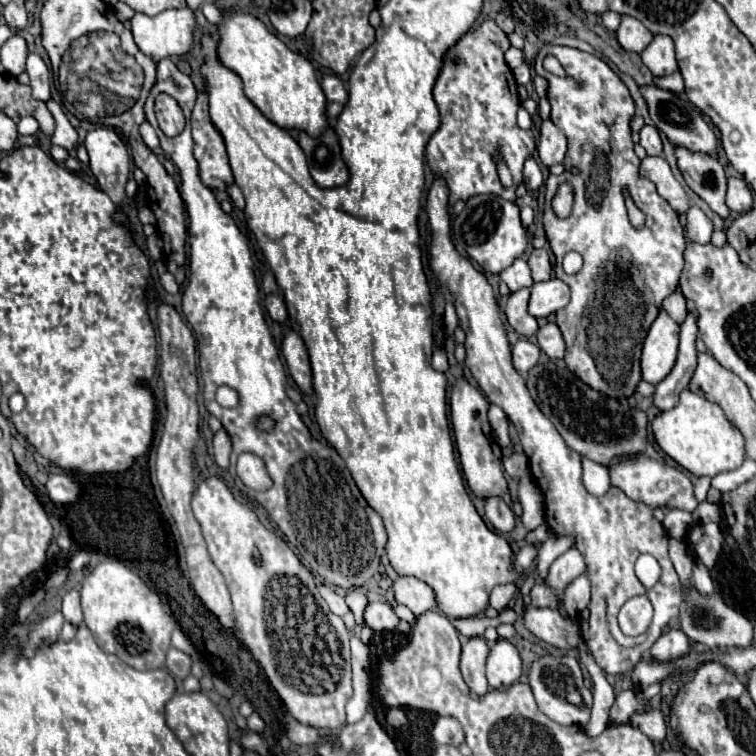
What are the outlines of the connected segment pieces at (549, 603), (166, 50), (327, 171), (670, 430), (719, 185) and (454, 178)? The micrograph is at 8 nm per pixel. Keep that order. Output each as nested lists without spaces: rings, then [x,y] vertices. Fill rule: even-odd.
[[[569,548],[551,564],[545,582],[535,584],[531,588],[531,602],[535,602],[535,606],[559,610],[563,604],[563,590],[567,590],[571,578],[577,578],[583,572],[585,572],[583,556],[579,554],[577,548]]]
[[[177,8],[165,10],[157,16],[135,14],[131,18],[131,32],[135,36],[135,44],[155,62],[181,56],[191,50],[195,30],[195,16],[193,10]]]
[[[333,128],[319,138],[309,138],[301,132],[299,146],[307,156],[311,178],[319,188],[337,188],[349,180],[349,170],[341,158],[341,146]]]
[[[683,390],[679,404],[667,412],[661,412],[651,422],[651,430],[661,450],[693,476],[715,476],[743,464],[745,442],[741,432],[729,424],[723,410],[715,402],[709,402],[705,396],[691,390]]]
[[[675,146],[677,168],[681,170],[689,188],[703,198],[713,212],[721,218],[729,216],[729,208],[725,206],[725,190],[727,190],[727,176],[723,172],[721,162],[703,152],[691,152],[683,146]]]
[[[485,20],[481,26],[475,30],[471,28],[467,34],[463,34],[455,46],[447,50],[443,56],[441,72],[437,76],[435,88],[433,88],[433,98],[439,106],[441,114],[441,126],[439,130],[431,136],[427,148],[425,148],[425,158],[435,174],[435,178],[443,178],[449,186],[449,206],[455,202],[463,200],[467,202],[473,196],[479,194],[499,194],[501,198],[513,202],[515,200],[515,190],[523,182],[523,164],[527,158],[533,156],[535,152],[535,138],[531,130],[523,130],[517,126],[517,110],[521,105],[518,94],[518,84],[515,80],[511,68],[507,66],[503,54],[511,48],[507,34],[499,30],[495,20]],[[505,162],[507,168],[513,174],[513,186],[503,188],[497,176],[497,164]]]

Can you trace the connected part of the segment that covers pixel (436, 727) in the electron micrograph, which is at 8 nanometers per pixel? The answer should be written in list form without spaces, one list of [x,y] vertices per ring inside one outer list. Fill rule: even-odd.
[[[439,716],[431,728],[431,736],[437,744],[453,744],[459,746],[463,742],[463,728],[451,716]]]

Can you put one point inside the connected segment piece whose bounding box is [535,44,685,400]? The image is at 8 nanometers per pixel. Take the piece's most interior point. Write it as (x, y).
(595, 118)

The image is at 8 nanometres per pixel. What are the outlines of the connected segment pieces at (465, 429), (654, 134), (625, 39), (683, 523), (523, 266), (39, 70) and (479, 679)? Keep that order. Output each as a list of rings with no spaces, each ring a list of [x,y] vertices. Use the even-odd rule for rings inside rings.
[[[461,376],[455,380],[455,384],[451,388],[449,404],[451,404],[451,424],[453,424],[455,444],[459,450],[461,468],[463,468],[463,474],[467,478],[469,488],[477,496],[483,496],[483,498],[501,496],[507,490],[507,482],[505,482],[505,476],[501,470],[501,448],[499,448],[495,434],[493,434],[489,420],[487,420],[487,408],[489,408],[487,398],[481,394],[479,388],[471,386]]]
[[[645,124],[645,126],[641,128],[639,136],[641,136],[639,144],[647,150],[649,156],[661,156],[661,152],[663,152],[663,144],[661,144],[661,138],[659,138],[659,132],[657,132],[655,126]]]
[[[621,16],[621,26],[617,30],[617,40],[627,52],[641,54],[649,46],[651,38],[653,38],[653,34],[637,18]]]
[[[667,510],[665,520],[663,520],[667,534],[675,536],[675,538],[685,538],[689,534],[691,524],[693,524],[691,514],[685,510]]]
[[[517,258],[509,268],[505,268],[501,272],[501,280],[509,286],[511,292],[521,290],[521,288],[529,288],[533,284],[533,278],[531,278],[531,268],[529,268],[527,260]]]
[[[29,52],[25,72],[29,74],[33,96],[37,100],[45,102],[51,94],[49,94],[49,70],[47,70],[47,64],[43,62],[43,58],[39,54],[35,54],[35,52]]]
[[[469,638],[463,644],[461,652],[461,674],[473,694],[487,694],[487,678],[485,678],[485,660],[489,654],[489,646],[485,638]]]

